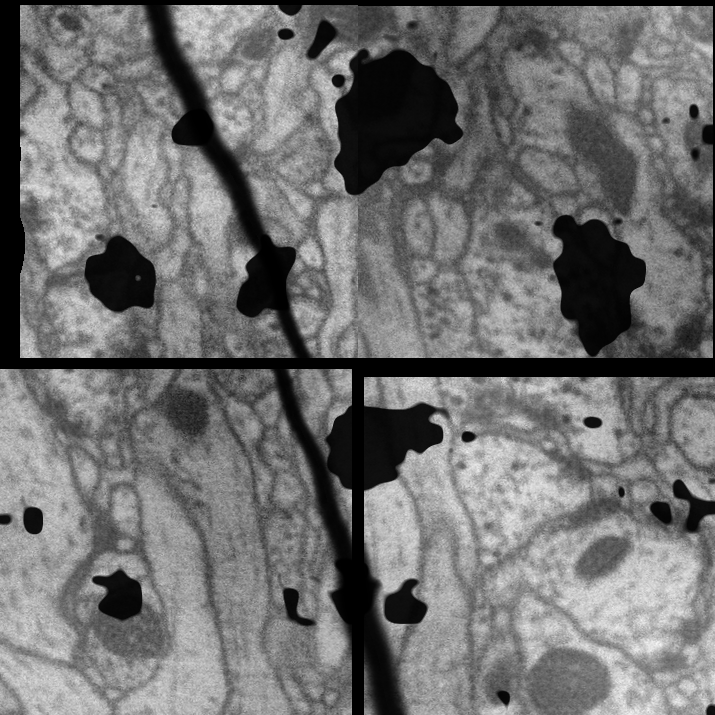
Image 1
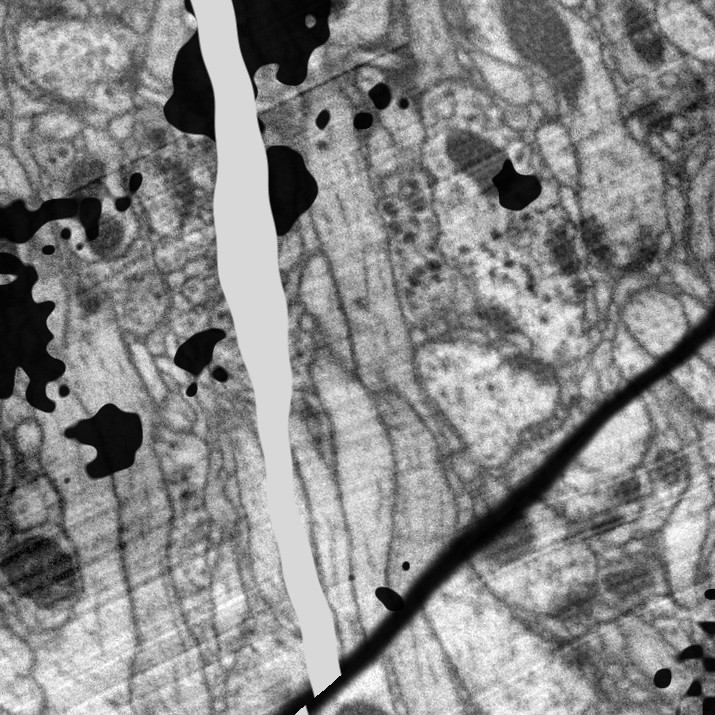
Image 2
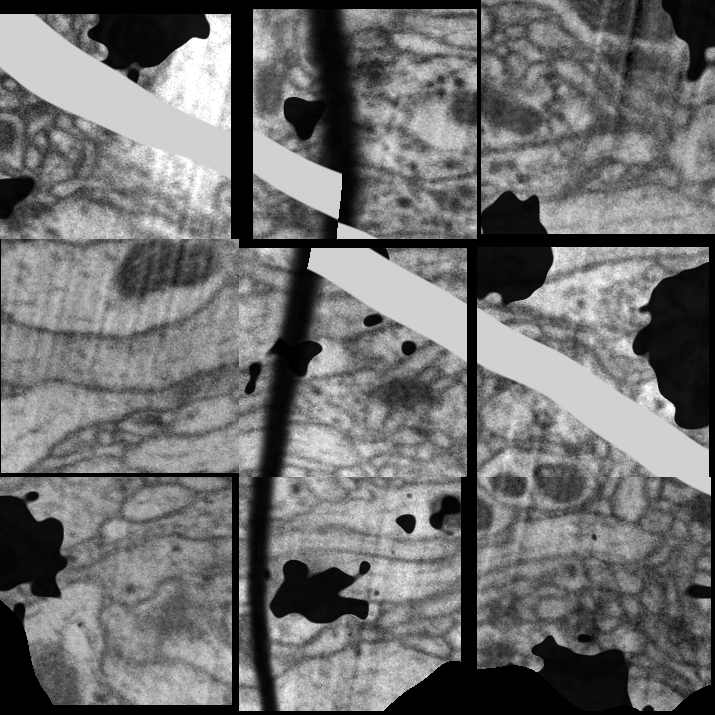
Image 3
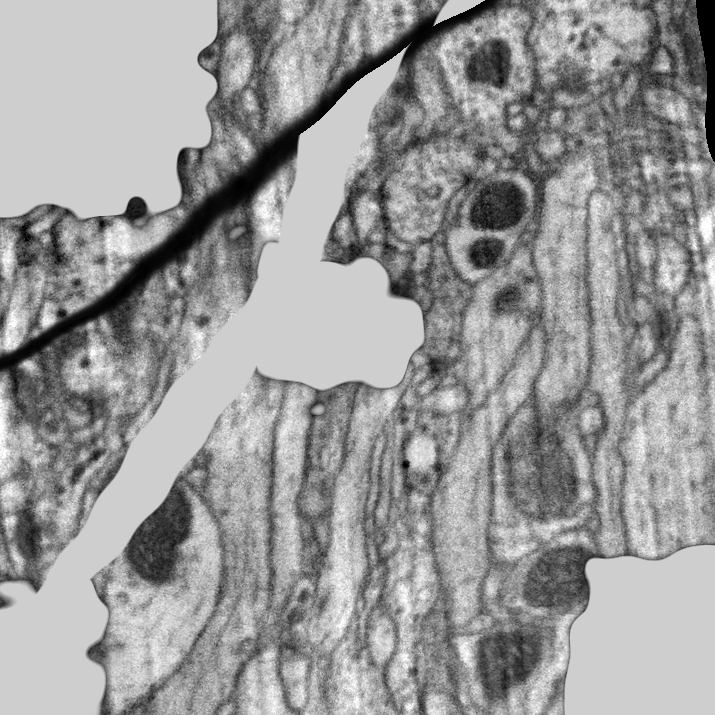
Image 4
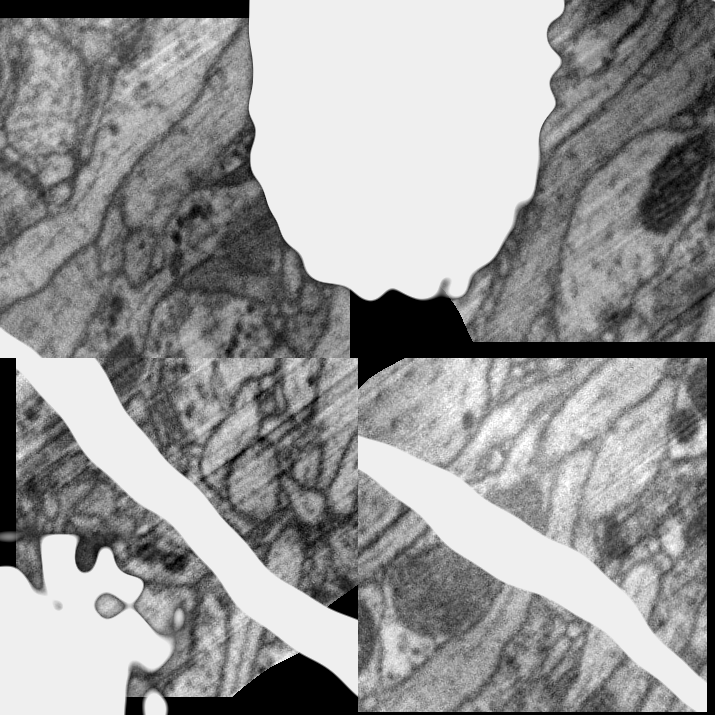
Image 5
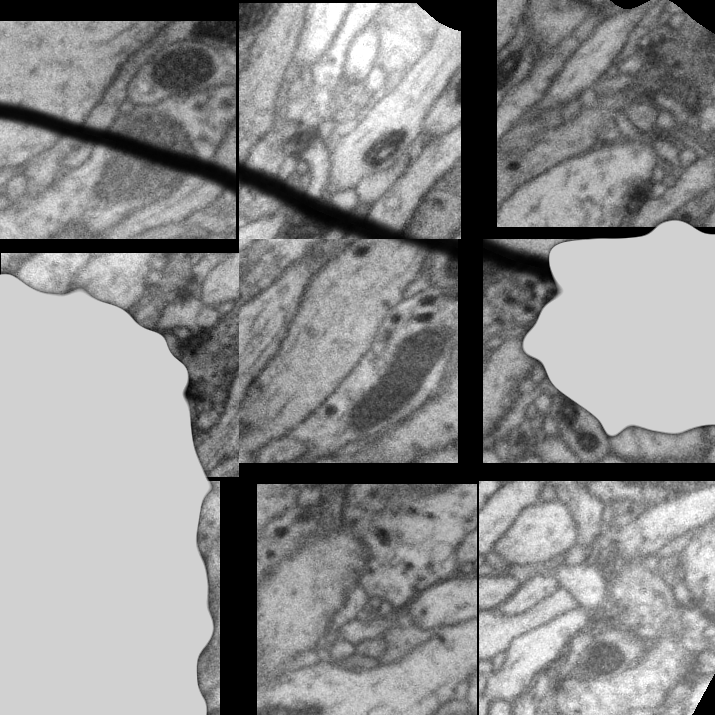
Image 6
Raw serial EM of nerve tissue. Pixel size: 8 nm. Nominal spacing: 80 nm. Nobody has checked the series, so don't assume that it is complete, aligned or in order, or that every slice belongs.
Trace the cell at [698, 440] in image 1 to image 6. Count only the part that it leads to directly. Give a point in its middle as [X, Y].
[536, 533]

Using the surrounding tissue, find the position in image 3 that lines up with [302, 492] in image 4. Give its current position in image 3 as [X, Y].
[261, 397]

